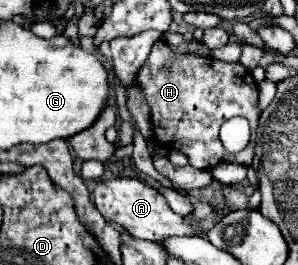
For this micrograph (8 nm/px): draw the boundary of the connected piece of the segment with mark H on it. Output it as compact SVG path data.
M160 39L154 43L148 61L138 75L140 89L152 109L154 141L168 151L182 151L188 163L196 169L212 169L222 161L250 165L254 159L254 139L238 155L230 155L220 139L218 129L232 117L246 117L250 121L252 135L260 117L258 109L258 85L250 71L240 63L224 63L212 57L174 57L168 45Z

